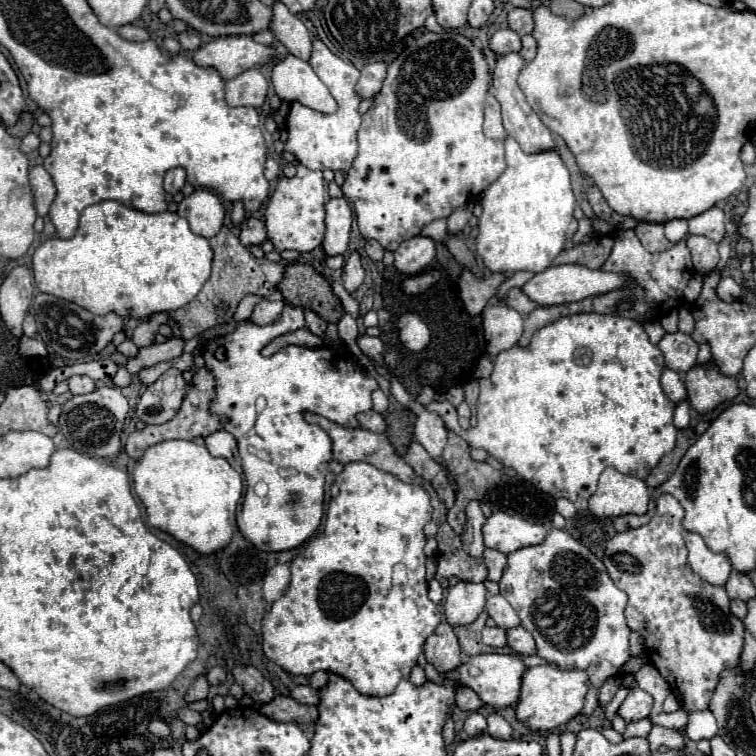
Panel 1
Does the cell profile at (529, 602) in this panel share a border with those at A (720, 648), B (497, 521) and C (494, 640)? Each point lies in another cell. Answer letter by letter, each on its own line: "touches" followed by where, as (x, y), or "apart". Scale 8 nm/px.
A: touches (618, 588)
B: touches (530, 544)
C: apart

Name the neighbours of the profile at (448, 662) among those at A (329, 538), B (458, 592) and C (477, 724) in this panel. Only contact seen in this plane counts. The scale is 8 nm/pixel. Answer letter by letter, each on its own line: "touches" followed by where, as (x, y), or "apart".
A: touches (432, 633)
B: touches (449, 624)
C: apart

